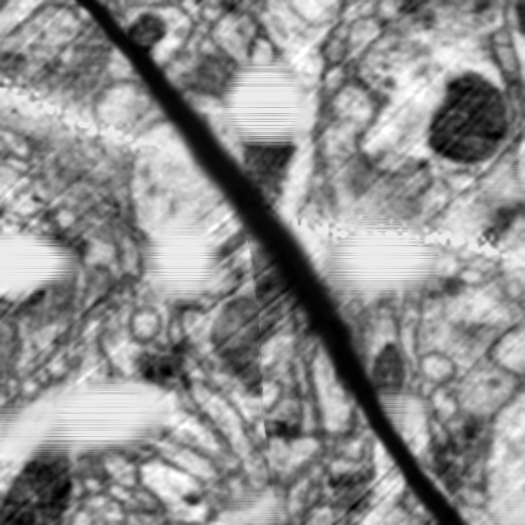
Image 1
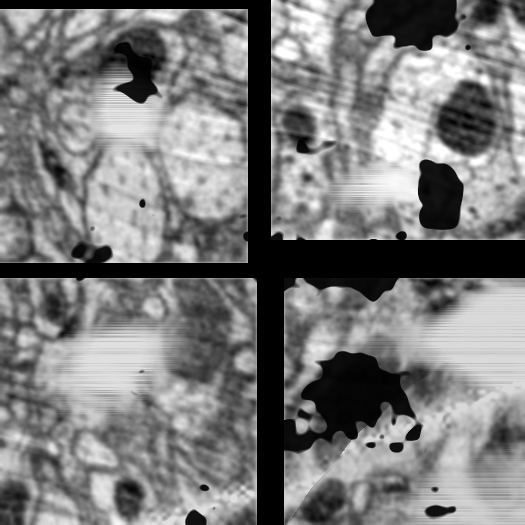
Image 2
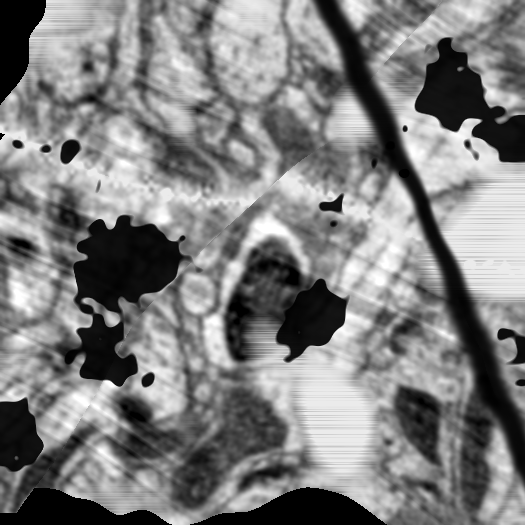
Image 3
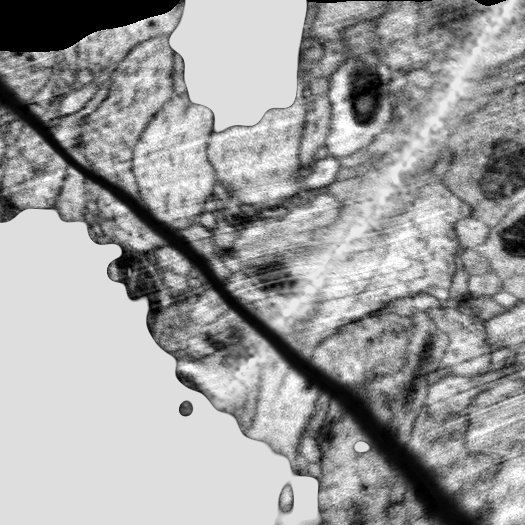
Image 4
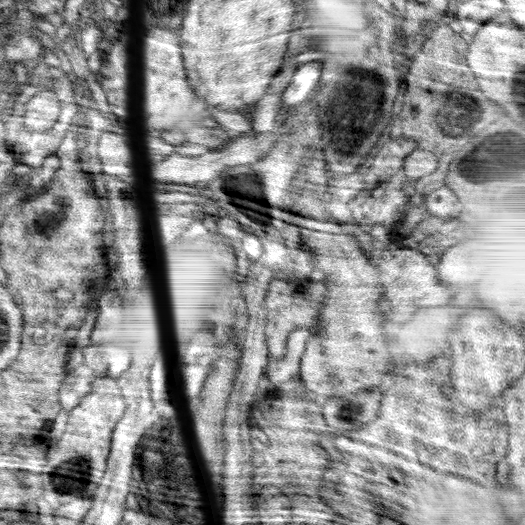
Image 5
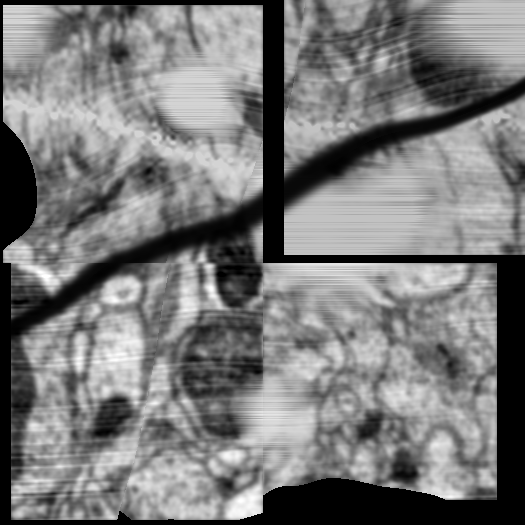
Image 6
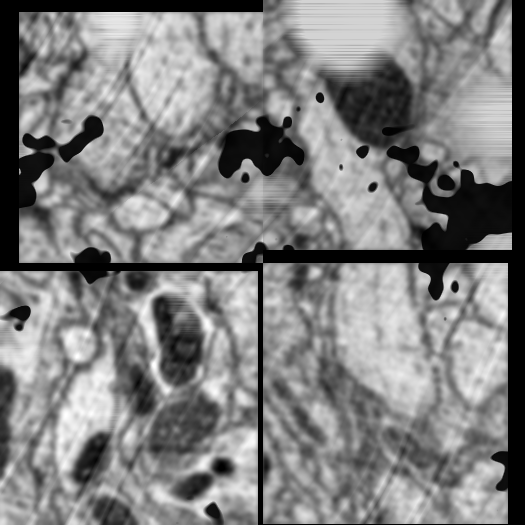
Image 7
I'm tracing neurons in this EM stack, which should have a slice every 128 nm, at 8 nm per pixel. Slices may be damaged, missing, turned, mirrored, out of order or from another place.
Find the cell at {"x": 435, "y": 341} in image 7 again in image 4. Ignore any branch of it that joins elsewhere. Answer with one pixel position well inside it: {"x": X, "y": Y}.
{"x": 451, "y": 394}

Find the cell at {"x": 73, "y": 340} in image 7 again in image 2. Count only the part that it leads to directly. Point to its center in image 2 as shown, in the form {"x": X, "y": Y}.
{"x": 90, "y": 449}

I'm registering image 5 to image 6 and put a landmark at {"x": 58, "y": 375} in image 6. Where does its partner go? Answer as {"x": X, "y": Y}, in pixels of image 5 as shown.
{"x": 35, "y": 428}

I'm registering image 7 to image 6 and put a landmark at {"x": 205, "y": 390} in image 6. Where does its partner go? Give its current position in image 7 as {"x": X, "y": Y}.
{"x": 153, "y": 478}

